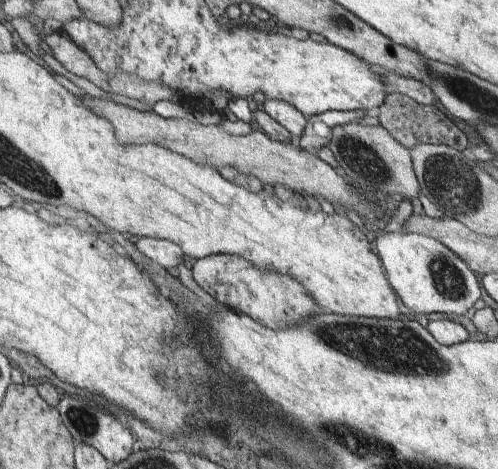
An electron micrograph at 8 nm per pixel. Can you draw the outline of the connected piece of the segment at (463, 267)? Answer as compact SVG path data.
M375 229L374 244L389 273L390 284L409 316L422 318L430 312L464 314L482 296L473 269L441 241L418 233L382 229Z

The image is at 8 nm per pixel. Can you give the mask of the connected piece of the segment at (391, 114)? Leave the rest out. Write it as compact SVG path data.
M400 92L387 93L384 103L380 104L379 124L382 125L392 136L406 148L414 148L420 142L434 145L448 145L461 152L467 152L470 147L466 134L444 112L435 106L418 104L409 96Z

